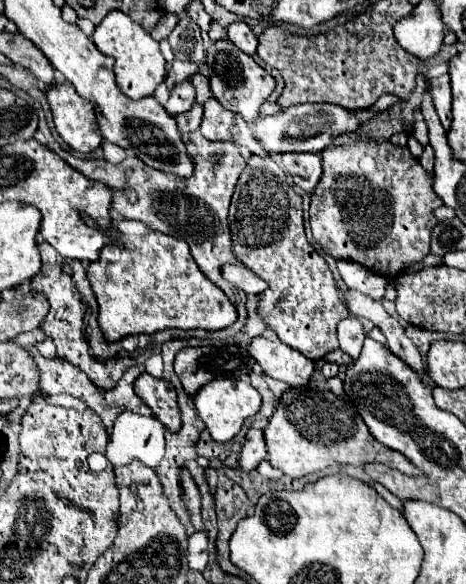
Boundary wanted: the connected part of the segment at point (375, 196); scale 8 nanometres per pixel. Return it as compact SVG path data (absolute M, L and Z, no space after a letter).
M357 138L343 146L329 146L321 152L323 176L311 194L309 224L315 242L325 254L335 260L353 260L381 276L399 276L411 262L423 260L429 254L431 230L437 224L433 210L441 206L441 200L433 192L433 176L423 170L419 160L409 148L393 146L391 142L371 142Z

